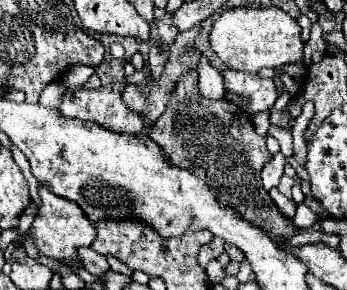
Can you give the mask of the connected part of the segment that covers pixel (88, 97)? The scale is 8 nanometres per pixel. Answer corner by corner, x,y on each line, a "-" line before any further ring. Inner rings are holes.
144,67
140,71
136,71
133,75
127,75
125,79
121,81
115,81
111,83
109,87
99,87
99,89
85,89
85,87
73,87
73,89
67,89
65,95
63,95
63,101
61,105
57,107
57,111
67,117
67,119
81,119
81,121
93,121
101,127
105,127
107,131
117,131
117,133
123,133
123,135
137,135
141,133
141,129
145,127
145,121
139,113
131,111
125,103
123,103
123,89
125,85
138,84
144,82
147,77
148,67

